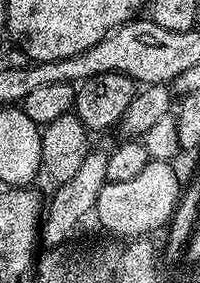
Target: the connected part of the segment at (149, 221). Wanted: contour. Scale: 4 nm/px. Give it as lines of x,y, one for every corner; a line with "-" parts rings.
150,160
140,175
127,179
124,183
106,181
95,210
95,218
106,229
106,234
114,238
141,239
153,235
156,229
164,230
173,218
183,188
182,178
177,178
174,166
167,161

